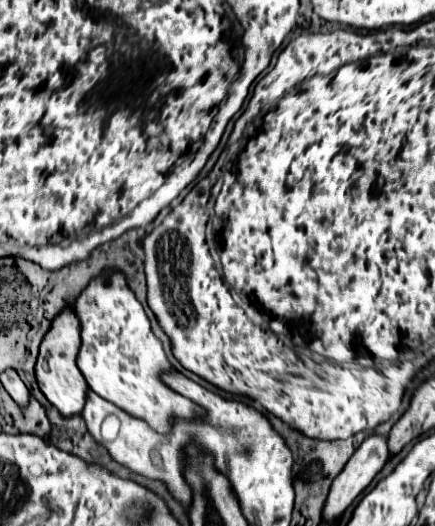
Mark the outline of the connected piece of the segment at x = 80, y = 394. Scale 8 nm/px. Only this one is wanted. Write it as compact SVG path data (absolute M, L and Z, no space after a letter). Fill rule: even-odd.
M66 309L60 317L54 319L52 329L44 337L40 345L40 355L36 363L36 379L40 391L46 395L46 399L60 411L64 419L76 417L82 413L86 405L86 395L88 395L88 385L86 379L82 377L78 365L76 365L76 355L80 349L80 333L78 333L78 319L74 317L72 309Z

